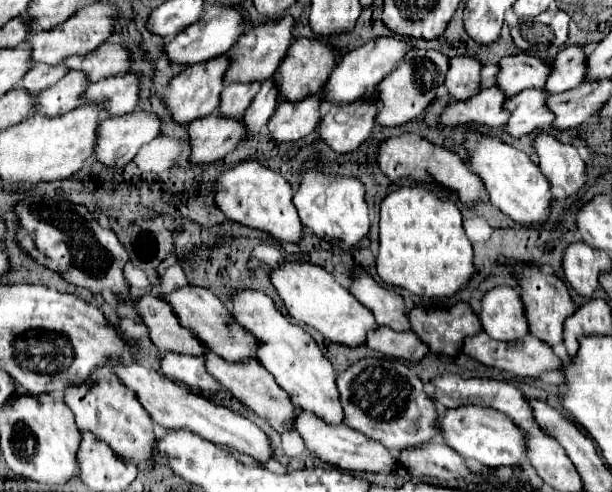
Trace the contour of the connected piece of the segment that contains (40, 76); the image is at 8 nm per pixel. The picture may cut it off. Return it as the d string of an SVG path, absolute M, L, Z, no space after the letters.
M32 63L28 75L22 79L22 87L28 89L28 93L40 93L42 89L48 89L58 79L62 79L68 71L60 65L46 65L46 63Z

